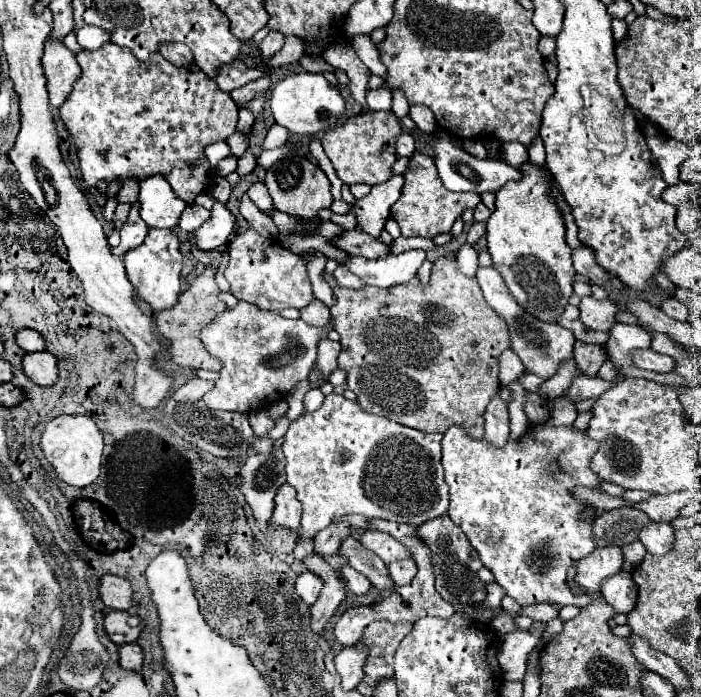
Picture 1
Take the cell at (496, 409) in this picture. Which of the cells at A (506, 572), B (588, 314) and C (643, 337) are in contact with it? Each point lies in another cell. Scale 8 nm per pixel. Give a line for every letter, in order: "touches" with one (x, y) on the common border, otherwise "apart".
A: touches (494, 445)
B: apart
C: apart

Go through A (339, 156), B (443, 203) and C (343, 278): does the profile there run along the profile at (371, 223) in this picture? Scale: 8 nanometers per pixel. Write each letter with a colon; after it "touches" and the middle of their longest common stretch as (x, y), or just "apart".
A: touches (381, 182)
B: touches (399, 196)
C: apart

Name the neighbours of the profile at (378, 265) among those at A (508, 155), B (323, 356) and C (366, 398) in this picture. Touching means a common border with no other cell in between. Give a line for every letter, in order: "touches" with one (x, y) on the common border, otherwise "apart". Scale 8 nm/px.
A: apart
B: apart
C: touches (392, 285)

